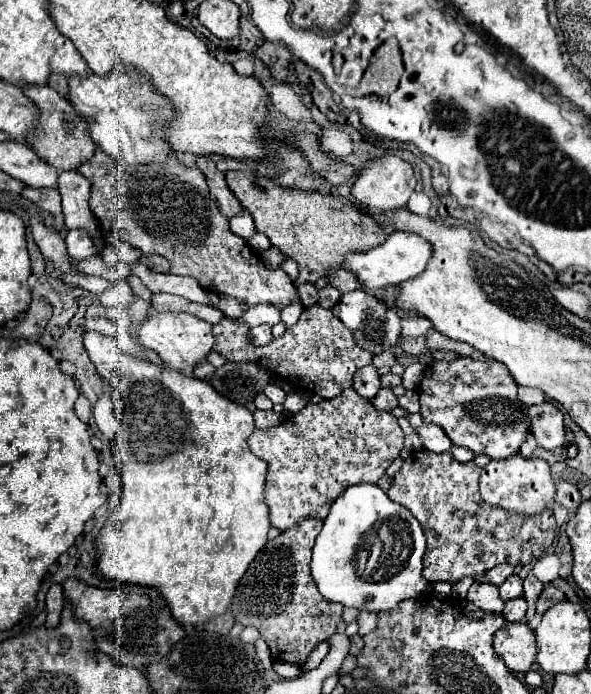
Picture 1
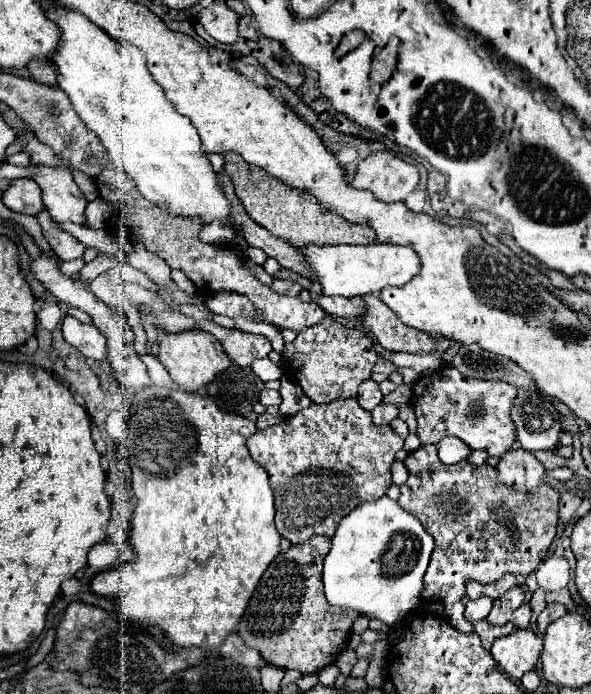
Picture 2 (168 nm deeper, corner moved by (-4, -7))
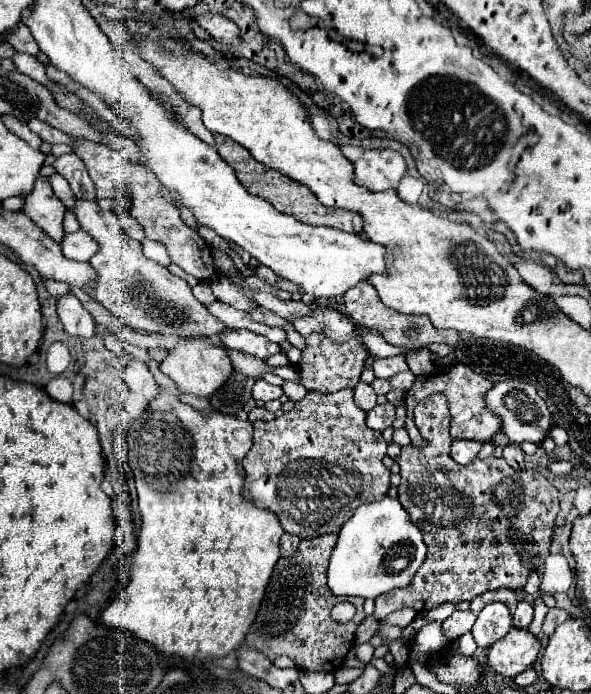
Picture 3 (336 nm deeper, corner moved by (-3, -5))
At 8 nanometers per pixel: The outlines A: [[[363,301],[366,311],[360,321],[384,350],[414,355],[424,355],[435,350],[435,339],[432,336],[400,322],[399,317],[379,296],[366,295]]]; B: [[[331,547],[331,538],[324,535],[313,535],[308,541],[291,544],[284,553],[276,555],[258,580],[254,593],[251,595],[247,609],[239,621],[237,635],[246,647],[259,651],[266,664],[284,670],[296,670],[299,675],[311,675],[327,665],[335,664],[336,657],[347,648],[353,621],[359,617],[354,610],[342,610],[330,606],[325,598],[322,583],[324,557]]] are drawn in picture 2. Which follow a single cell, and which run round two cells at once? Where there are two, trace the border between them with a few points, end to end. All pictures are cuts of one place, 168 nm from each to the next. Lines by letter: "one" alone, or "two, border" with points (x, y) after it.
A: one
B: one

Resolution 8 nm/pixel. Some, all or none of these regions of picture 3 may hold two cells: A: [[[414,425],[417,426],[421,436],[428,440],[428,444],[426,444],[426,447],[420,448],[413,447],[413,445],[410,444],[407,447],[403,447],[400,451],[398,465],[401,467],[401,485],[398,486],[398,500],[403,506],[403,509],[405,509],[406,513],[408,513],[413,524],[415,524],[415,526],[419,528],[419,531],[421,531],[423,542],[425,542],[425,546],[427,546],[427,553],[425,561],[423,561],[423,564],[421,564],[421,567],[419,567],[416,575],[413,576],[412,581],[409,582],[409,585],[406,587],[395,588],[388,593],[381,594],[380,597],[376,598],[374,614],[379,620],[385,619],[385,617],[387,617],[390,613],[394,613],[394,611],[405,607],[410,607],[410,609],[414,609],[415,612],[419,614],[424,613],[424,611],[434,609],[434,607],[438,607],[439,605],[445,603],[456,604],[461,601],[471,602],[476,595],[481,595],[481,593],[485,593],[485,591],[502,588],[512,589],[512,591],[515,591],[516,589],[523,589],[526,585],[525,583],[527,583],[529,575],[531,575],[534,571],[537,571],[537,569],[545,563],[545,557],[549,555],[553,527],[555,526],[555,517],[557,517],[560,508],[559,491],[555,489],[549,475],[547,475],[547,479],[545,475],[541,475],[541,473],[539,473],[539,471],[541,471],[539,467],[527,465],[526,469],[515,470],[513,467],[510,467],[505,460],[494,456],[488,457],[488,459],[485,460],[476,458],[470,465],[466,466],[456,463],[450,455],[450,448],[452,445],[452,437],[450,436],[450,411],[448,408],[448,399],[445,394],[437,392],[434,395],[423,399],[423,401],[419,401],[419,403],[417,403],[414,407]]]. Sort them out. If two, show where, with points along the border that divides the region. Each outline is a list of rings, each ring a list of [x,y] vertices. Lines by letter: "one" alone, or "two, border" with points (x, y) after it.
A: one

